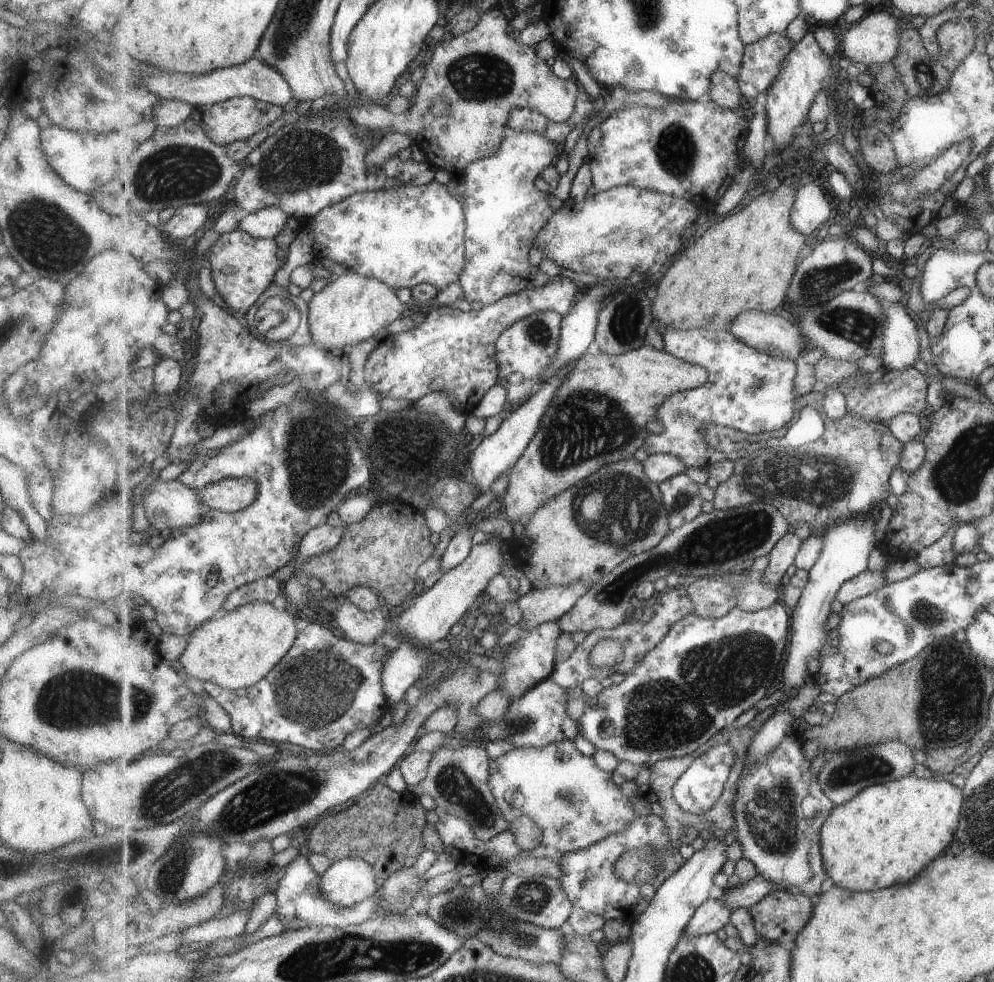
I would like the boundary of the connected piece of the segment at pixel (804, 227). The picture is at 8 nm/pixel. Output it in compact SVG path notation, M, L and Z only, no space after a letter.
M807 182L797 191L797 202L792 210L791 224L803 234L810 237L817 232L833 212L833 206L825 191L819 184Z

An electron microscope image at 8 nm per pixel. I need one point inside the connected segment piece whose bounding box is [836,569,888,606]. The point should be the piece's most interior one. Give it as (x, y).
(865, 583)

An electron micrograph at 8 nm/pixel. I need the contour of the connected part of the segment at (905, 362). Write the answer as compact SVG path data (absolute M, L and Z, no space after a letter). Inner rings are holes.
M883 302L887 316L883 332L883 361L886 368L893 370L915 368L915 362L921 359L921 342L917 332L919 321L910 314L904 302L900 303L901 306Z

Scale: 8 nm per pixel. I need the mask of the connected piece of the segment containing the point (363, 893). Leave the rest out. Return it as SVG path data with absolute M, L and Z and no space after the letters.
M360 857L333 861L322 876L321 894L339 906L353 906L373 897L381 884L375 868Z

